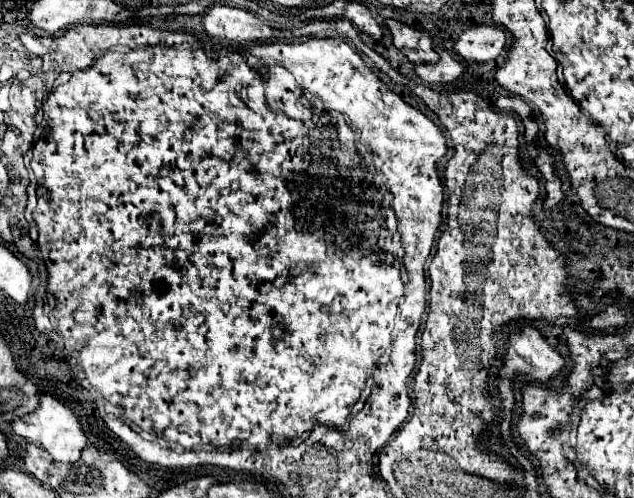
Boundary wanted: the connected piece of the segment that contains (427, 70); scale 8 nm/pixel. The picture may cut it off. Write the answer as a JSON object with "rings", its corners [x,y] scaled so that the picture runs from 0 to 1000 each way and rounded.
{"rings":[[[689,100],[694,120],[688,129],[659,129],[653,137],[653,145],[675,169],[707,169],[713,161],[719,161],[729,145],[732,145],[732,129],[726,129],[716,112],[710,112],[700,100]]]}

